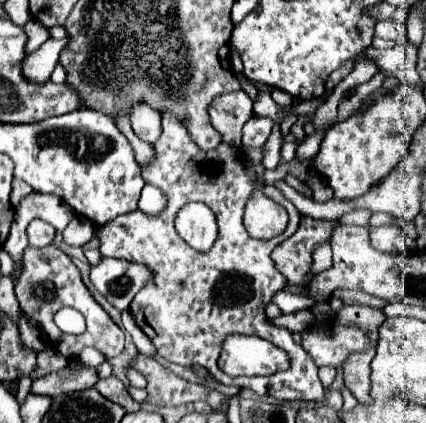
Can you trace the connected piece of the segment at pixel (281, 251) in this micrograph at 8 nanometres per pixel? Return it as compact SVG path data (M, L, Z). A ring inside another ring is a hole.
M302 216L300 228L272 250L272 260L278 270L290 280L290 284L308 284L314 244L330 240L328 220L316 220Z

